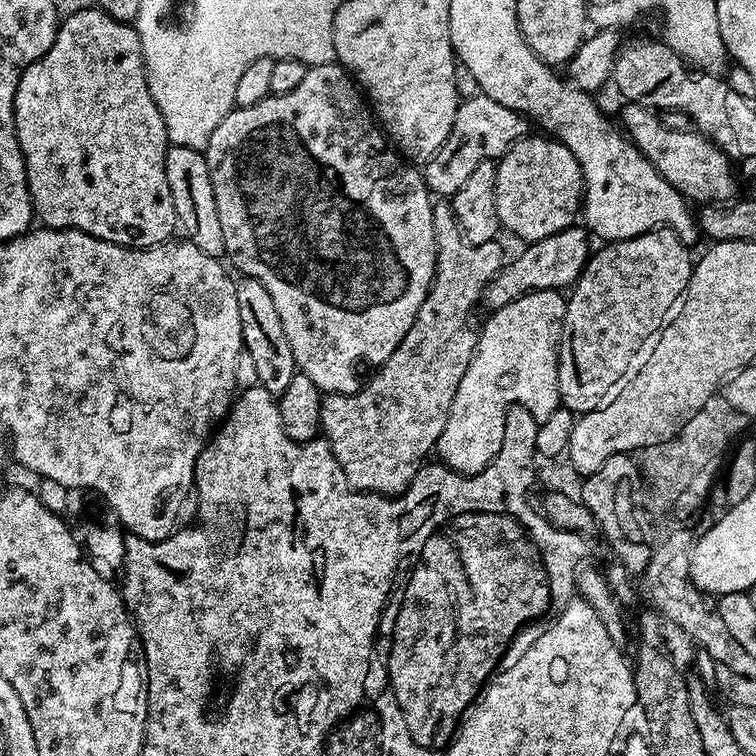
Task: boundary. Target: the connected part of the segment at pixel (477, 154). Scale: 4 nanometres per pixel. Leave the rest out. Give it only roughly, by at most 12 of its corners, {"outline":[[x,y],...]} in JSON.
{"outline":[[483,94],[460,100],[422,175],[451,198],[487,160],[529,135],[519,112]]}

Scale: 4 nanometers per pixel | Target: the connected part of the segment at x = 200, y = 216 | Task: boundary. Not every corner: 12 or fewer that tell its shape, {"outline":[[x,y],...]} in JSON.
{"outline":[[166,154],[166,186],[190,239],[224,256],[208,157]]}

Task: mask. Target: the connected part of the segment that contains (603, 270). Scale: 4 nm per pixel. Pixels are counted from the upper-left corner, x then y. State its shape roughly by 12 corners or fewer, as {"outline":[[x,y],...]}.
{"outline":[[669,228],[605,243],[564,306],[572,414],[607,404],[688,289]]}

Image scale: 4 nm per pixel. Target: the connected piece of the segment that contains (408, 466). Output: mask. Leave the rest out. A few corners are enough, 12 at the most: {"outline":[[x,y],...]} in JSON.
{"outline":[[432,206],[436,273],[372,381],[320,401],[348,485],[399,496],[476,352],[506,263]]}

